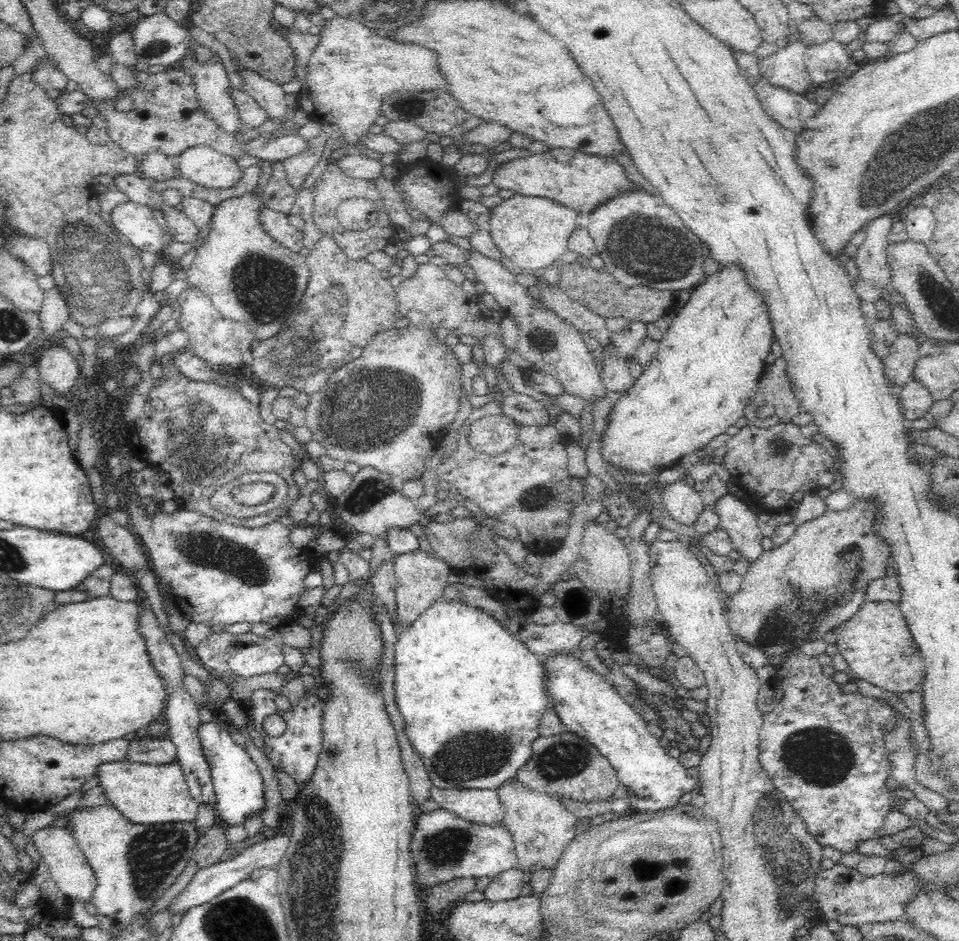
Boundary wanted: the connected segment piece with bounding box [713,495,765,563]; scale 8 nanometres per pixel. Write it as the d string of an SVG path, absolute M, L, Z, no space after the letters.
M722 495L713 507L719 516L719 526L730 535L734 548L739 556L750 562L760 558L765 551L762 547L763 535L757 523L760 516L734 495Z

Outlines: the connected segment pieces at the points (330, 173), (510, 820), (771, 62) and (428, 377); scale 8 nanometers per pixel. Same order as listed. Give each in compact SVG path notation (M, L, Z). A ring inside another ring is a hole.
M330 162L313 185L313 217L322 230L336 228L336 208L349 198L365 198L378 202L380 192L374 181L352 178Z
M518 780L508 781L496 790L504 806L505 827L511 832L520 868L553 868L568 844L577 836L578 818L574 817L558 799L548 794L533 792Z
M800 41L788 43L773 54L759 60L759 71L771 85L779 90L806 94L814 89L814 82L805 65L807 46Z
M412 325L405 329L391 329L385 332L380 332L376 337L373 337L362 350L359 358L348 362L342 368L336 370L327 383L309 396L309 403L305 407L305 426L313 433L313 440L320 442L325 449L325 454L330 458L342 460L342 462L354 462L359 468L370 466L376 468L377 471L386 472L391 477L398 476L402 480L420 480L424 474L424 464L426 464L426 455L430 450L444 438L445 434L442 427L448 423L452 423L458 412L460 396L462 395L462 369L460 370L460 359L452 351L452 346L442 343L442 340L436 338L436 331L431 331L426 326Z

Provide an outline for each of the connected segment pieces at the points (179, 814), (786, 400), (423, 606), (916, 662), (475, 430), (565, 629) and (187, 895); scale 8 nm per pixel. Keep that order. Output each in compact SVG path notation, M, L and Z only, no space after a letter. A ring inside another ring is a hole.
M128 760L112 761L101 764L97 770L99 786L104 789L107 802L130 822L195 822L200 804L192 797L187 778L178 760L159 765Z
M783 357L776 358L774 364L766 367L754 396L744 407L743 416L747 420L746 424L758 428L770 428L780 422L792 423L792 418L800 414L802 408L793 397L786 368L786 361ZM765 404L775 406L773 418L760 419L757 415L756 409Z
M416 549L414 552L394 554L393 567L397 578L396 582L396 613L398 624L395 626L402 632L412 624L425 610L428 610L436 600L444 594L444 588L452 583L452 576L447 563L428 552Z
M884 575L873 580L866 590L866 601L860 610L836 628L835 645L856 679L866 680L890 692L921 692L925 664L900 610L901 595L902 588L895 576Z
M503 413L482 417L470 425L470 449L498 456L517 444L518 426L520 423L516 419Z
M558 621L549 625L530 622L524 623L518 635L528 650L547 657L570 652L572 648L578 646L583 638L594 632L601 633L601 631L602 629L599 628L597 630L585 630Z
M277 832L270 840L265 839L260 844L254 844L232 859L218 861L210 864L210 866L206 866L206 868L200 868L194 874L192 880L188 882L188 886L183 888L182 892L168 904L167 910L173 916L180 913L184 914L190 908L196 908L196 905L207 903L209 900L216 898L221 892L232 888L235 884L244 880L253 870L264 867L275 867L282 860L282 857L284 857L286 850L289 848L290 840L288 834Z

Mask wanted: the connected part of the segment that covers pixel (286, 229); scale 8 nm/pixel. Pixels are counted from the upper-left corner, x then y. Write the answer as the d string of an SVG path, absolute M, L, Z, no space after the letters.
M262 206L262 208L260 208L260 223L262 223L264 231L278 244L289 248L295 253L302 250L303 233L288 222L287 214Z

